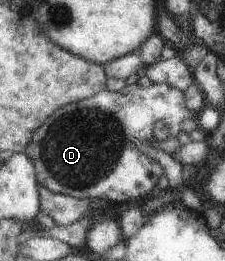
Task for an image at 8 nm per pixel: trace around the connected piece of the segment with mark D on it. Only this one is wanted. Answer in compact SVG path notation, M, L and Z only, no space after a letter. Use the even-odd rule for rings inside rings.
M136 83L132 86L126 85L119 91L109 91L105 88L91 97L59 108L42 126L39 126L38 130L33 132L24 154L36 169L38 183L50 192L68 195L81 201L101 199L132 204L135 198L150 192L164 174L160 164L139 151L133 140L146 141L172 156L181 146L176 138L181 123L186 119L195 120L196 116L199 116L199 111L190 112L184 101L183 91L162 83L152 83L147 88ZM157 122L164 122L171 133L165 142L157 142L154 139L153 131Z

